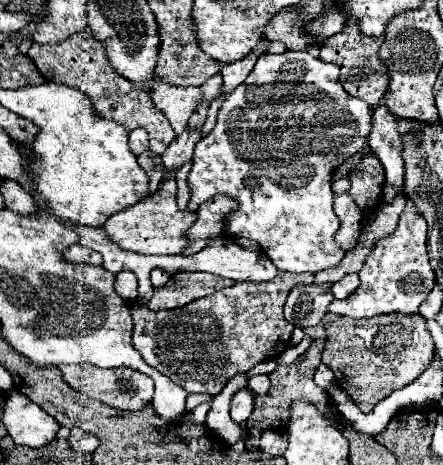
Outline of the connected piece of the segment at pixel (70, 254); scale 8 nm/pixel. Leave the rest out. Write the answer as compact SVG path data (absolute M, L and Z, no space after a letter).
M72 245L64 251L64 257L68 261L74 261L74 263L88 263L88 265L102 265L102 255L88 249L88 247L82 247L82 245Z

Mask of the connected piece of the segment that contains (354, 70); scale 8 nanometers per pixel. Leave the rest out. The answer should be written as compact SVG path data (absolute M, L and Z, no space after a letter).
M350 23L344 31L340 31L338 35L330 37L322 47L320 47L320 59L326 59L330 63L336 63L340 67L340 83L342 87L352 95L362 99L364 103L376 107L388 87L386 83L386 67L384 63L378 59L378 49L382 45L384 37L364 37L360 35L358 27L354 23Z

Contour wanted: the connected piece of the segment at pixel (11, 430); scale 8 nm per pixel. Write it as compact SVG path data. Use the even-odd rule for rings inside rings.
M16 390L10 391L6 397L2 423L14 443L26 447L48 445L61 427L52 415Z

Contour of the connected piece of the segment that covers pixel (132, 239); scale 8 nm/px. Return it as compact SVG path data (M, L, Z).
M172 175L172 179L164 181L154 195L148 195L144 197L144 201L138 201L136 205L130 205L128 209L114 213L106 221L104 231L124 251L134 251L144 255L178 255L182 253L184 247L188 247L184 233L194 221L196 213L180 211L176 205L176 181Z

